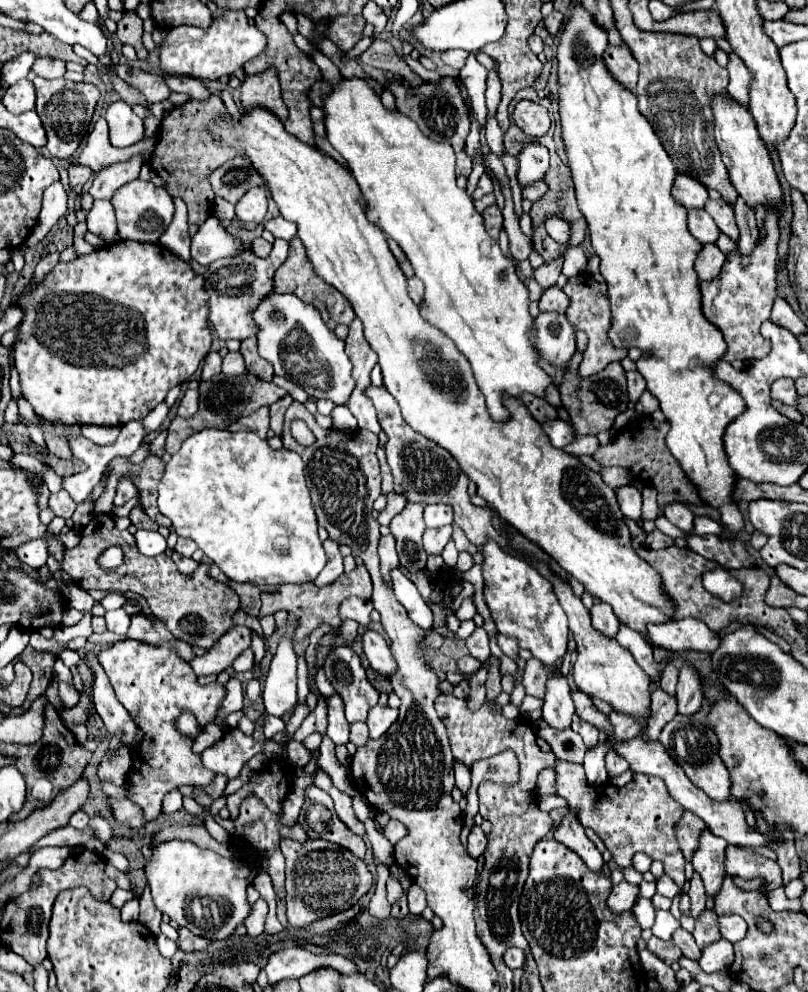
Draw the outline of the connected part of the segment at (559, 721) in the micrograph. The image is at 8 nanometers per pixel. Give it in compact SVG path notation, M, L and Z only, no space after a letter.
M555 672L555 676L547 682L545 704L543 704L543 720L555 728L565 730L571 728L571 720L575 714L575 704L571 700L571 688L563 674Z

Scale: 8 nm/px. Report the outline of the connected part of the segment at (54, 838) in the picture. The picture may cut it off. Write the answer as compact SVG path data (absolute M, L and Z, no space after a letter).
M63 826L47 836L43 836L33 848L31 852L35 852L37 848L43 848L43 846L85 846L85 850L91 850L91 852L99 852L103 854L103 850L107 848L103 842L99 842L93 834L91 828L85 828L85 830L75 830L73 826Z

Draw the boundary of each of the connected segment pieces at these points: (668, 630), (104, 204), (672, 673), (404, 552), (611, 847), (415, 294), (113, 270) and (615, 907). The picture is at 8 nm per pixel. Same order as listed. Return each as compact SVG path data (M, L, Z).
M683 618L663 624L647 624L647 638L655 648L669 652L675 650L699 650L713 652L719 646L719 638L701 620Z
M95 200L93 208L87 216L89 232L101 234L105 238L113 238L117 224L115 224L115 210L111 208L111 200Z
M667 664L665 670L663 670L663 676L661 676L661 682L659 686L667 692L667 694L675 694L675 686L677 686L677 666L675 664Z
M407 504L405 510L399 512L389 526L391 526L391 534L397 540L401 566L405 566L411 574L425 570L427 554L423 552L423 544L421 544L421 536L425 532L423 504Z
M557 760L555 772L557 772L555 776L557 794L561 794L569 802L571 808L579 808L581 824L591 828L603 840L605 848L613 854L613 860L617 862L619 868L633 866L633 856L637 852L643 852L651 860L663 862L665 874L673 878L673 882L679 888L683 888L685 858L675 840L675 822L681 818L683 808L669 796L663 780L655 776L633 774L633 780L627 786L617 788L617 786L607 784L603 792L601 788L587 784L581 764Z
M415 276L409 278L409 296L417 302L417 304L423 304L423 294L425 294L425 286L421 280L417 280Z
M117 242L105 248L99 248L91 254L79 256L73 262L61 264L59 270L51 270L41 282L35 284L35 288L29 294L23 294L15 302L17 308L23 310L23 320L19 324L19 336L13 350L13 364L19 372L21 380L21 394L23 398L33 406L35 414L43 416L51 422L63 422L63 424L93 424L93 426L123 426L131 420L145 418L157 404L165 402L167 392L173 386L179 386L187 382L193 372L197 370L199 362L207 356L211 348L211 330L209 330L209 310L207 310L207 292L201 284L201 276L193 272L193 268L177 258L171 250L159 246L159 244L143 244L143 242Z
M623 880L621 884L613 886L611 896L609 896L609 900L607 900L607 906L609 906L611 912L615 912L615 914L625 912L625 910L631 910L631 906L633 906L635 900L637 900L637 894L639 894L639 888Z

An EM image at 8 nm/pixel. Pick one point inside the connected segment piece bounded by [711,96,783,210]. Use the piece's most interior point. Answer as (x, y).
(747, 159)

